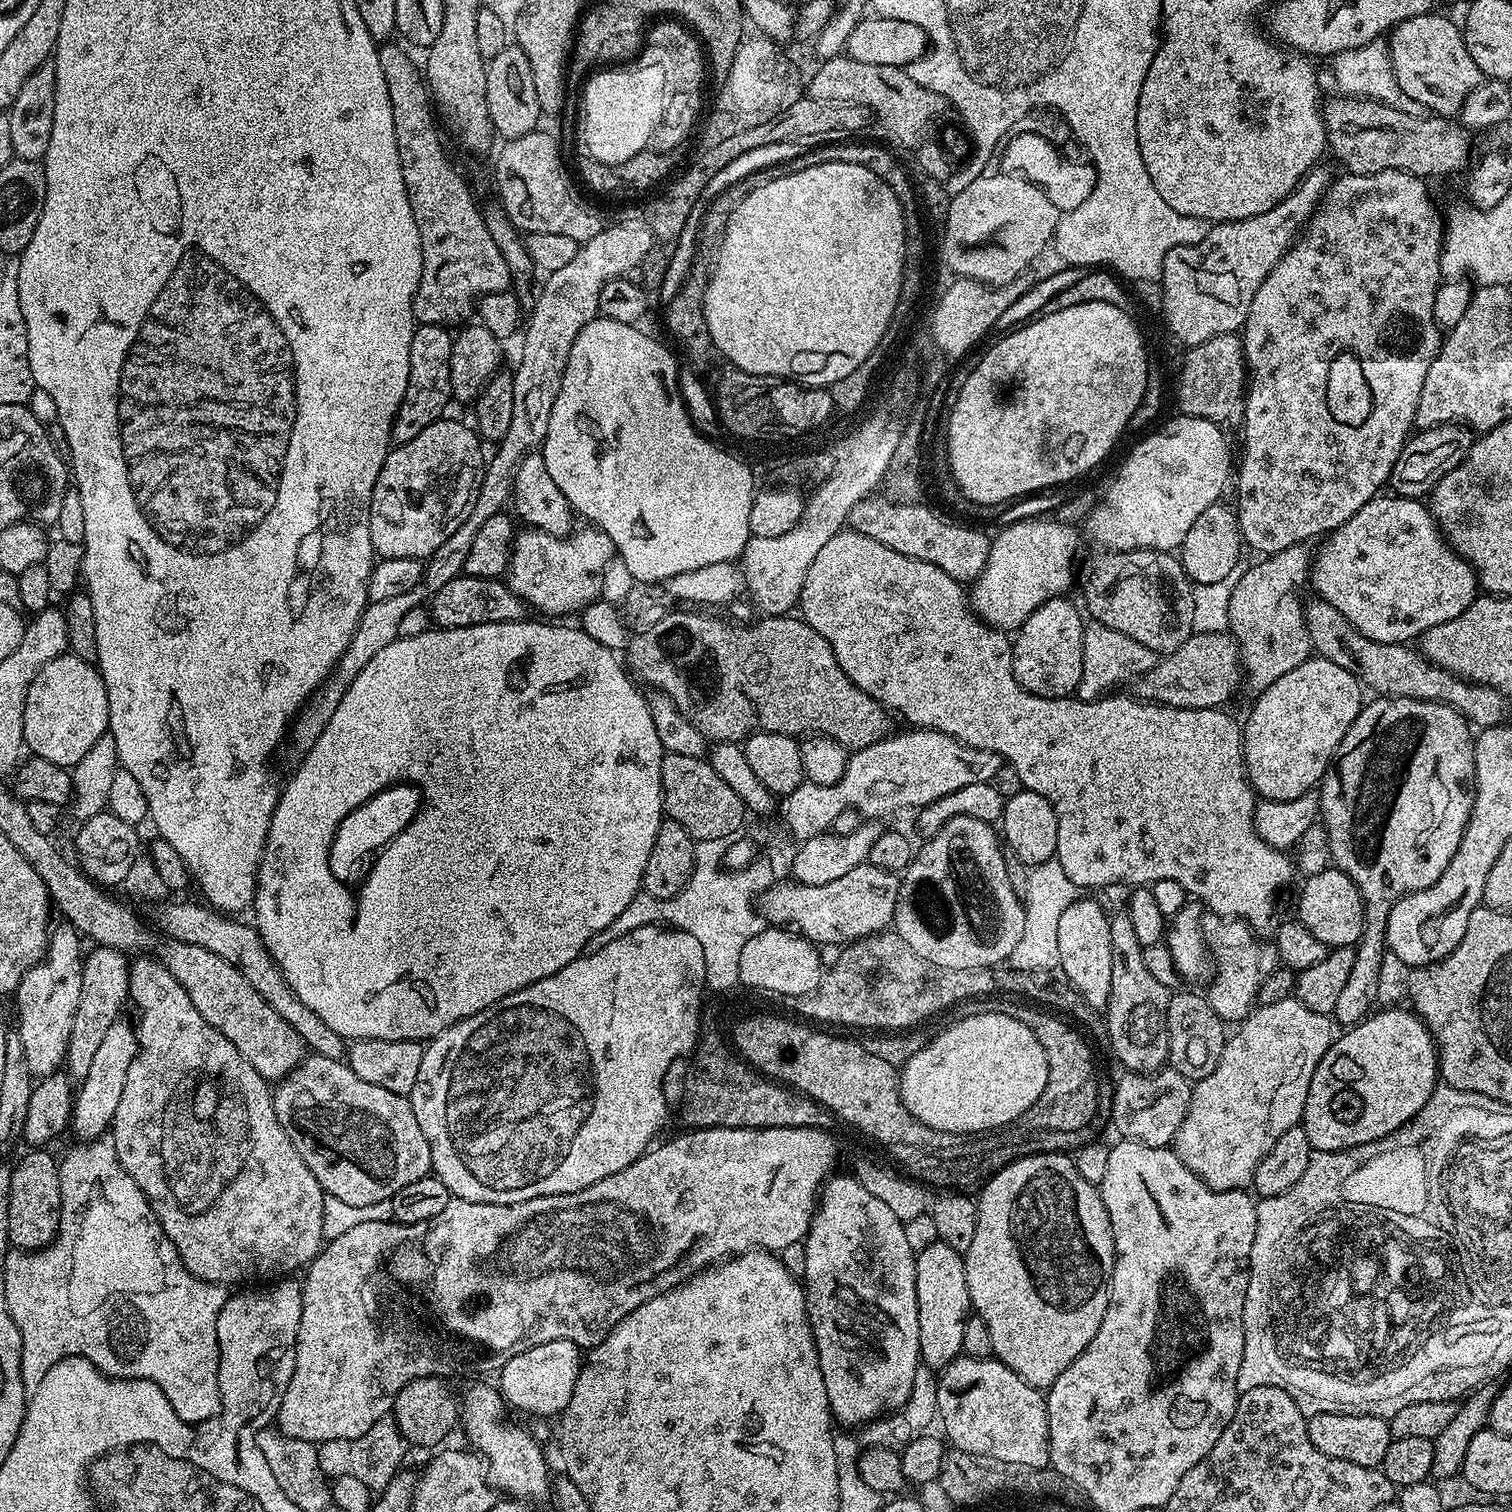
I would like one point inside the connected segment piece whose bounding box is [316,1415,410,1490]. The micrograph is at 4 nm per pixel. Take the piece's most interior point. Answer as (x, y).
(375, 1457)

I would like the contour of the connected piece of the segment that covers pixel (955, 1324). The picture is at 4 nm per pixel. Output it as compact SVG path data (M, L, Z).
M939 1239L916 1253L916 1301L918 1302L918 1346L923 1367L943 1370L963 1353L962 1330L972 1303L966 1290L964 1257Z

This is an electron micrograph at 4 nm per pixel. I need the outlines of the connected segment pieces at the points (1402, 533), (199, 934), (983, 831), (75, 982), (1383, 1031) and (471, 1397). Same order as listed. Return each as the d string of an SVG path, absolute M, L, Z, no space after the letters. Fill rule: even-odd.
M1395 494L1375 496L1370 502L1366 502L1366 506L1362 506L1362 510L1358 510L1358 514L1354 514L1342 526L1338 526L1334 531L1327 533L1324 542L1325 544L1321 546L1320 552L1318 548L1312 562L1311 587L1316 587L1315 595L1319 599L1330 602L1330 606L1334 606L1338 610L1338 614L1345 616L1363 636L1370 638L1374 642L1408 644L1415 641L1423 632L1430 630L1430 626L1438 626L1442 622L1450 622L1450 618L1458 618L1458 614L1462 614L1462 610L1466 610L1466 606L1470 606L1470 602L1476 599L1478 595L1476 571L1445 540L1442 533L1440 533L1440 527L1436 525L1436 519L1432 517L1431 507L1423 499Z
M171 900L155 905L157 924L155 927L163 935L169 940L202 946L202 950L210 950L210 954L226 958L226 962L230 962L230 966L234 966L234 970L238 970L238 974L242 974L242 978L246 978L246 982L250 982L250 986L254 986L254 990L258 990L258 994L262 994L262 998L266 998L266 1002L274 1006L276 1013L286 1018L290 1026L294 1026L294 1030L302 1038L305 1049L318 1056L335 1060L345 1059L344 1037L334 1034L334 1030L330 1030L330 1026L326 1026L326 1022L322 1022L322 1018L318 1018L318 1014L314 1014L314 1010L310 1010L310 1006L305 1006L302 998L298 998L298 994L292 992L292 987L286 982L280 967L266 950L258 929L251 923L243 924L240 918L229 918L203 903L200 905L191 904L188 900Z
M959 816L950 818L938 834L927 837L923 843L913 855L912 865L902 874L894 930L918 958L926 958L934 966L966 970L1003 965L1022 938L1024 901L1014 890L1010 874L1006 874L1006 852L997 829L978 818Z
M60 922L60 925L51 929L48 937L48 951L44 956L36 963L36 965L30 970L26 970L26 974L22 974L22 982L14 993L14 999L16 999L16 1024L14 1020L14 1032L17 1037L20 1038L22 1044L22 1050L25 1051L26 1065L29 1067L33 1077L43 1078L51 1074L52 1072L61 1071L62 1065L65 1063L68 1054L68 1043L70 1042L70 1029L74 1026L74 1013L78 1011L78 998L82 994L82 970L84 969L84 958L86 955L85 949L80 949L80 943L82 943L82 937L71 924L67 922Z
M1388 1008L1385 1012L1376 1010L1359 1024L1351 1025L1347 1029L1345 1036L1337 1035L1333 1039L1332 1045L1326 1050L1326 1054L1318 1062L1314 1070L1314 1078L1310 1078L1310 1090L1306 1094L1306 1106L1304 1107L1304 1119L1302 1127L1306 1130L1306 1138L1312 1143L1313 1149L1317 1152L1344 1152L1347 1148L1353 1148L1366 1142L1374 1142L1386 1138L1392 1132L1397 1132L1403 1124L1411 1124L1412 1119L1426 1106L1430 1094L1438 1083L1438 1057L1436 1054L1436 1044L1432 1040L1428 1027L1424 1025L1415 1012L1404 1008Z
M472 1384L462 1392L462 1432L464 1428L469 1442L473 1444L469 1445L482 1457L488 1469L488 1480L497 1493L525 1502L547 1501L550 1496L548 1460L536 1445L535 1438L526 1429L511 1424L504 1417L504 1411L504 1398L493 1385L491 1388L488 1384Z

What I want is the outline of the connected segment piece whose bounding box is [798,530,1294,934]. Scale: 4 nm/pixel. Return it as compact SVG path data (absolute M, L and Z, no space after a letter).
M841 530L834 538L830 538L830 542L826 542L826 546L822 546L822 550L818 550L818 555L810 565L810 574L806 574L806 582L802 582L798 612L811 628L818 630L818 634L822 634L826 642L830 642L830 650L834 650L834 658L838 658L838 666L846 670L846 678L850 678L850 682L854 682L858 690L870 694L870 698L887 708L889 713L897 717L900 715L908 723L905 725L912 728L935 728L966 746L998 754L1001 761L1017 770L1015 779L1024 783L1021 785L1027 791L1045 796L1054 806L1056 817L1060 819L1054 858L1062 866L1062 870L1066 870L1066 878L1074 882L1076 889L1108 888L1123 880L1128 886L1148 886L1154 880L1173 880L1181 884L1185 893L1199 901L1209 913L1245 920L1257 934L1264 934L1268 927L1271 929L1272 919L1276 916L1276 895L1294 877L1294 864L1287 851L1262 842L1254 826L1258 797L1248 781L1248 771L1244 765L1244 737L1238 720L1236 724L1235 718L1227 716L1220 708L1171 708L1165 704L1150 704L1147 700L1138 700L1128 694L1108 694L1095 700L1048 700L1044 696L1033 696L1016 681L1012 672L1012 640L1009 633L991 628L979 619L970 607L969 593L960 588L963 588L961 581L950 578L950 574L946 574L938 566L930 566L930 562L906 558L906 554L898 554L898 550L882 546L882 542L866 538L866 534Z

